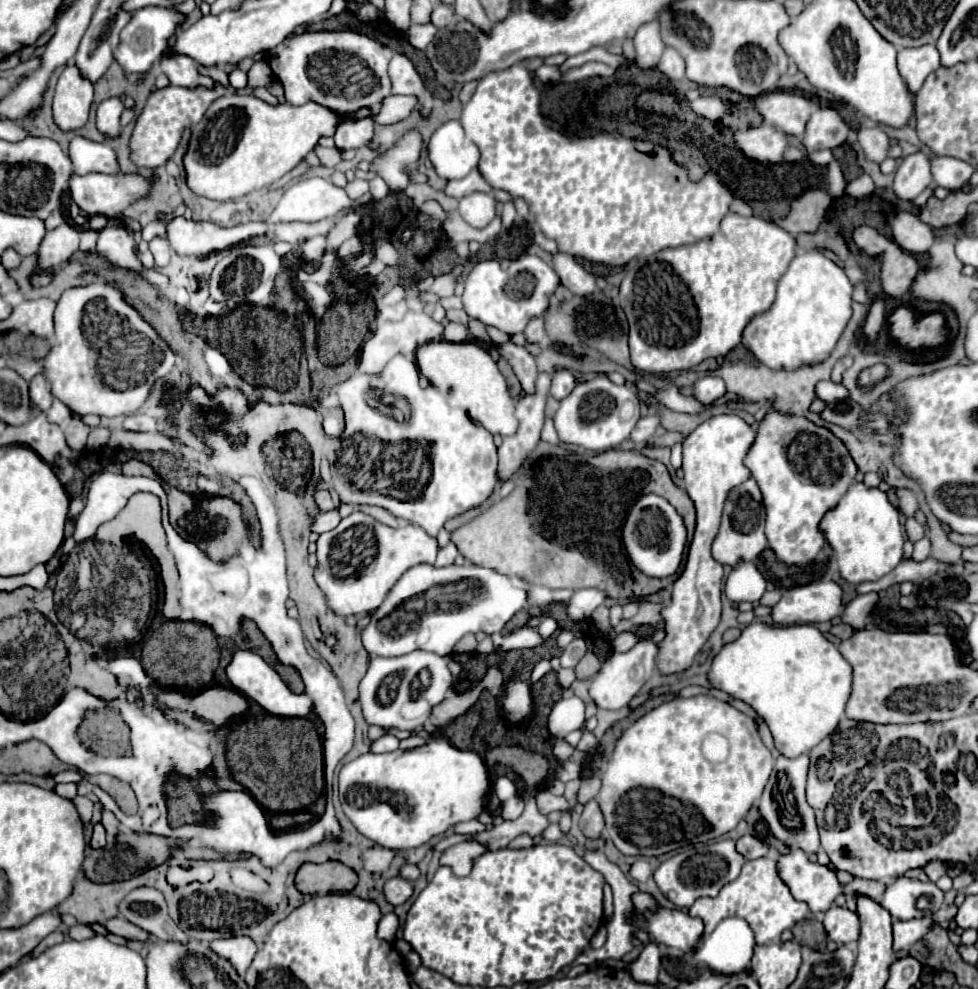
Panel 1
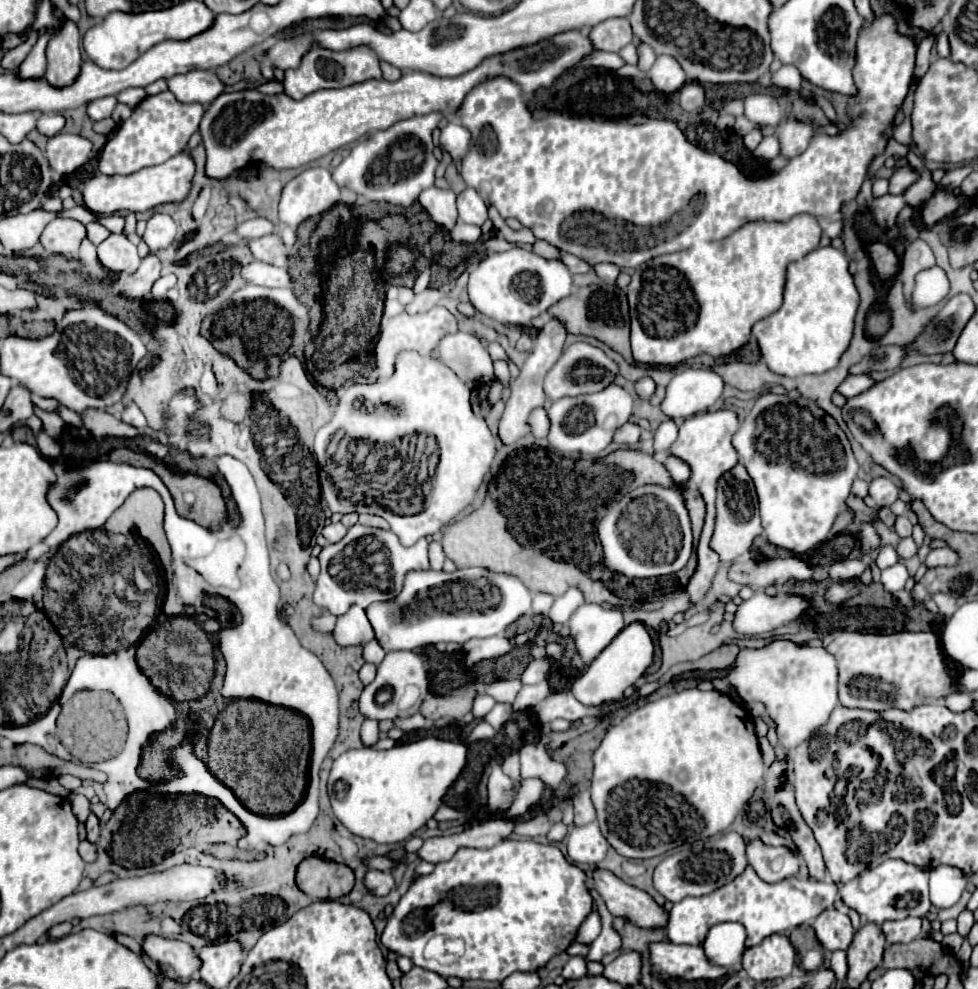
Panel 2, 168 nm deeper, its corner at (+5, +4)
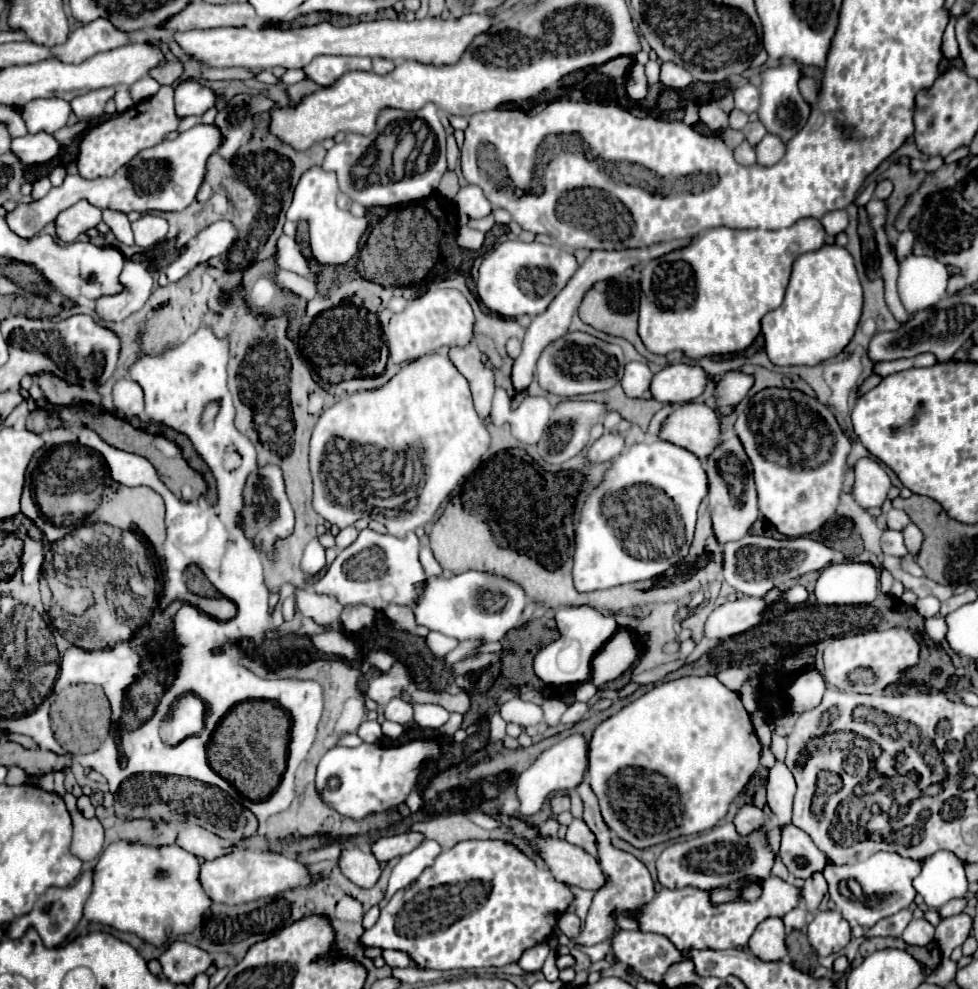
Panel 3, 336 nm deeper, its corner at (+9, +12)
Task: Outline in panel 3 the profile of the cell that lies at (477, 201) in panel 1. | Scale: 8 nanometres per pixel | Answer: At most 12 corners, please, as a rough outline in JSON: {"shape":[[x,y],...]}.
{"shape":[[476,185],[460,187],[454,197],[458,211],[482,219],[492,211]]}

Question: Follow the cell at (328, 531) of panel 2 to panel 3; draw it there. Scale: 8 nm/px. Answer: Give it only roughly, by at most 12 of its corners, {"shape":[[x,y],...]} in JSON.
{"shape":[[352,525],[336,535],[336,549],[344,549],[356,539],[358,529]]}

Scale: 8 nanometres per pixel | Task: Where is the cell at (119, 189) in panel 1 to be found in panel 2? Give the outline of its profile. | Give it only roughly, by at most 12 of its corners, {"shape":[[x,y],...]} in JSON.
{"shape":[[188,151],[132,175],[86,181],[98,215],[182,203],[196,163]]}

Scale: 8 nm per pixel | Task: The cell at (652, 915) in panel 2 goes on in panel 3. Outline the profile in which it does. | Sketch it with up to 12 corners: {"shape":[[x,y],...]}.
{"shape":[[502,817],[534,839],[558,881],[590,891],[606,885],[598,857],[568,841],[542,839],[536,827]]}

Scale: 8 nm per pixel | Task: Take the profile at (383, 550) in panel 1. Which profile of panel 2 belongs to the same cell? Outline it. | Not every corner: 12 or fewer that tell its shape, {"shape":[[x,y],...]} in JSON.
{"shape":[[354,525],[320,553],[314,603],[390,601],[428,567],[428,541]]}

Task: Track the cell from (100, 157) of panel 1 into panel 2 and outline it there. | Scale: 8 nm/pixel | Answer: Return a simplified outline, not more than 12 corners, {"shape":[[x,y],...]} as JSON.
{"shape":[[60,133],[48,139],[46,159],[56,177],[82,169],[92,143]]}

